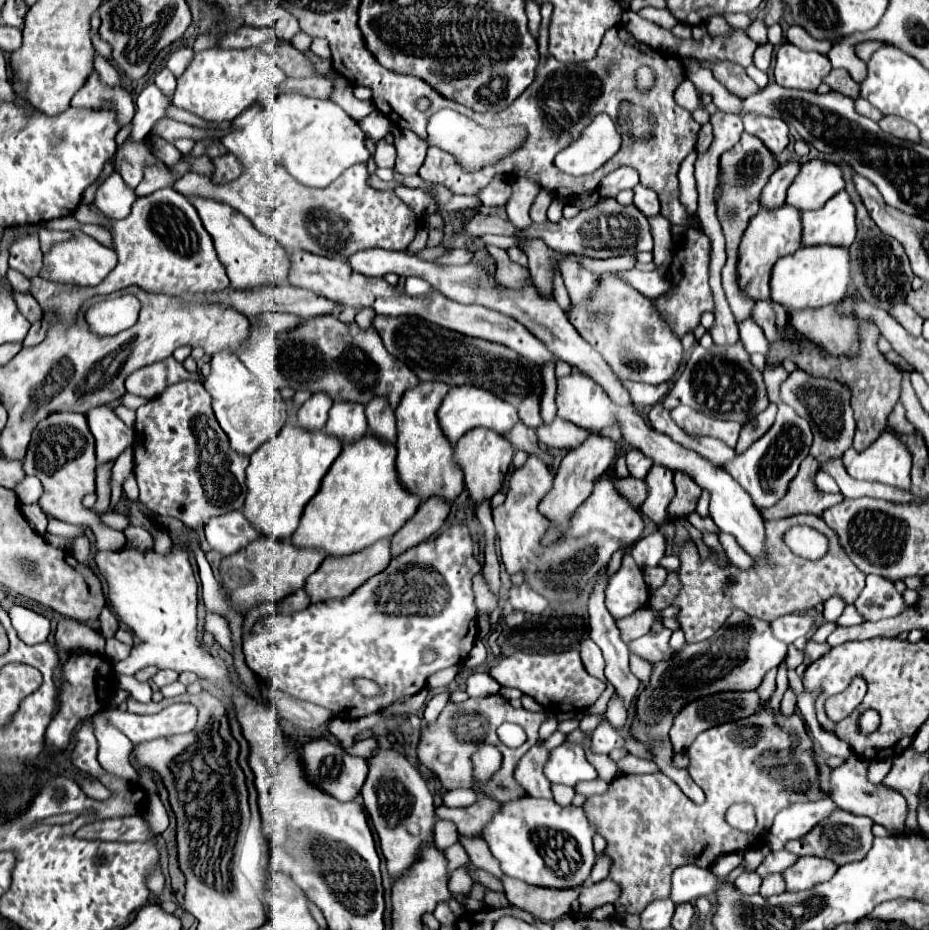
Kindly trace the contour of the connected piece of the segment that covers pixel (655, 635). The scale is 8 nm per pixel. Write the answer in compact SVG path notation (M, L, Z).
M656 618L650 632L644 634L642 638L630 642L628 648L630 648L630 652L636 652L638 656L648 660L650 664L656 664L660 660L668 660L674 654L668 648L670 636L672 636L672 632L662 624L662 618Z

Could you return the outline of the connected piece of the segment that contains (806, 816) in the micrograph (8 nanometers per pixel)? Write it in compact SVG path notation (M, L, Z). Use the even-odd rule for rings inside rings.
M826 798L820 802L804 802L804 804L794 804L784 810L780 810L774 818L774 824L768 832L766 844L770 850L782 850L786 842L794 838L804 838L812 826L820 824L828 814L836 810L836 804Z

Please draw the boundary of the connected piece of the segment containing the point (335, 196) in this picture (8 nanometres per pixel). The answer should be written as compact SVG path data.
M254 164L242 172L240 178L222 186L214 186L208 176L188 172L174 184L174 190L186 198L204 196L228 204L244 214L256 230L284 248L306 250L340 260L366 248L406 250L418 234L420 218L394 192L374 190L366 180L366 164L354 164L328 188L308 188L296 182L282 166L266 168L264 164Z

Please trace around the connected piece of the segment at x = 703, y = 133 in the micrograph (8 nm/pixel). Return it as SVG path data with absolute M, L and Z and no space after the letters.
M704 124L704 126L700 128L700 132L698 132L698 144L696 144L698 154L702 154L704 150L708 150L710 142L712 142L712 126L710 126L710 124Z

